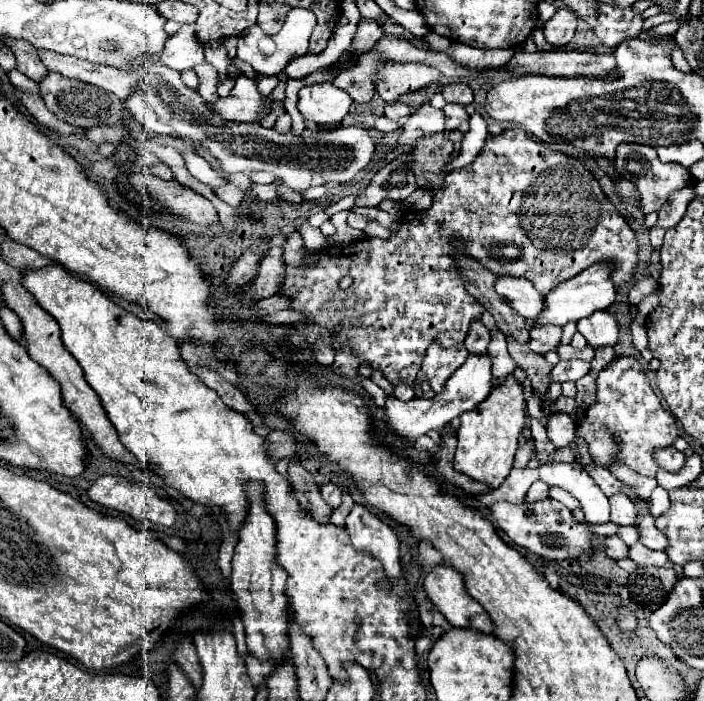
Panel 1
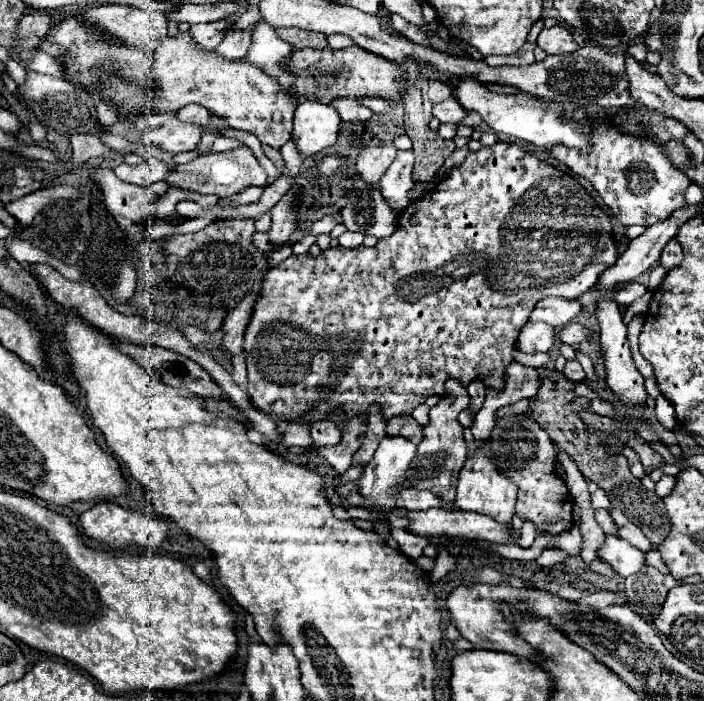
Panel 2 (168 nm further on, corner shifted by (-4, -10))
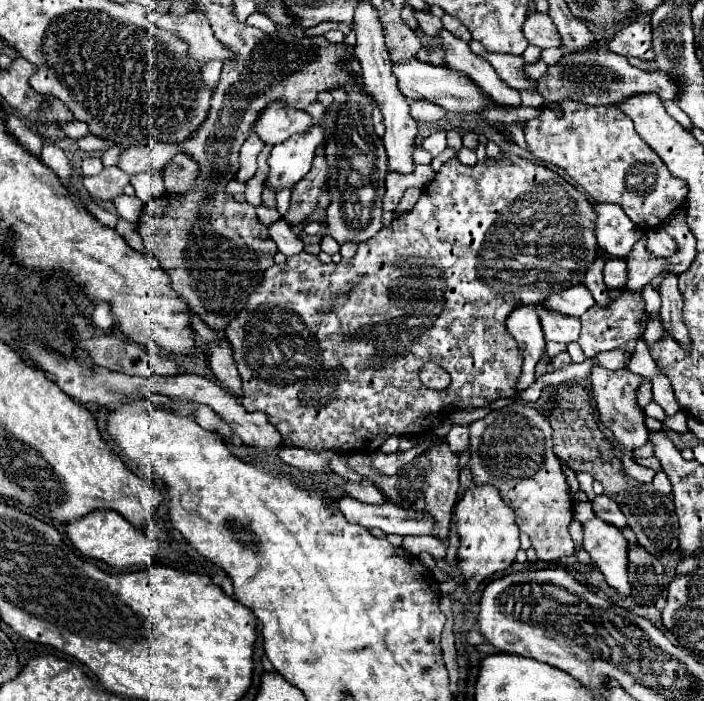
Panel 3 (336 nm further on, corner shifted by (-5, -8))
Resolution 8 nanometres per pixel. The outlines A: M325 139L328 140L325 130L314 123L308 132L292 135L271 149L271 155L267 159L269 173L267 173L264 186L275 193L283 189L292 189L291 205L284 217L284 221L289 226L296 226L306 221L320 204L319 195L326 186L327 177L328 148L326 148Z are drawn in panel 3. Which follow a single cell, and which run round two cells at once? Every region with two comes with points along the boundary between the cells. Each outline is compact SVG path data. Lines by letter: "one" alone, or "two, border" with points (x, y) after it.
A: two, border (324, 144), (322, 143), (314, 151), (310, 168), (292, 188)

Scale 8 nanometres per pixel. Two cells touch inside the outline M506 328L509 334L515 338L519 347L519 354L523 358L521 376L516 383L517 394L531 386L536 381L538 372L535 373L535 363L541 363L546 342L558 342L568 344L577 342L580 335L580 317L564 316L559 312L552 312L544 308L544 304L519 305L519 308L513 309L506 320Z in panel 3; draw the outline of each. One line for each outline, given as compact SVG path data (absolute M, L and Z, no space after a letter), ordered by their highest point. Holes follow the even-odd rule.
M544 304L536 306L536 313L543 329L546 342L568 344L577 342L580 335L580 317L564 316L544 308Z
M519 305L519 308L513 309L507 317L506 328L515 338L519 354L523 358L521 376L516 383L518 394L536 381L538 372L535 373L535 363L539 365L542 361L546 340L536 306L533 305Z

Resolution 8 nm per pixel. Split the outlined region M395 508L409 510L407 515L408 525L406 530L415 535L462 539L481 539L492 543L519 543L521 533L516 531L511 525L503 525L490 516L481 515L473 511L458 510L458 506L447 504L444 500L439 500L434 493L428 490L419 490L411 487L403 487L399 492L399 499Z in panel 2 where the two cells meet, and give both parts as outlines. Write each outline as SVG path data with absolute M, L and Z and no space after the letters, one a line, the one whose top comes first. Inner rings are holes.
M411 487L401 488L395 508L404 508L409 511L426 510L431 508L458 510L458 506L453 506L447 504L444 500L439 500L439 498L437 498L437 496L431 491L419 490Z
M431 508L426 510L409 511L407 515L408 525L406 530L415 535L432 537L446 537L446 538L462 538L462 539L481 539L490 541L492 543L519 543L521 533L516 531L511 525L503 525L490 516L481 515L473 511L462 510L447 510L444 508Z

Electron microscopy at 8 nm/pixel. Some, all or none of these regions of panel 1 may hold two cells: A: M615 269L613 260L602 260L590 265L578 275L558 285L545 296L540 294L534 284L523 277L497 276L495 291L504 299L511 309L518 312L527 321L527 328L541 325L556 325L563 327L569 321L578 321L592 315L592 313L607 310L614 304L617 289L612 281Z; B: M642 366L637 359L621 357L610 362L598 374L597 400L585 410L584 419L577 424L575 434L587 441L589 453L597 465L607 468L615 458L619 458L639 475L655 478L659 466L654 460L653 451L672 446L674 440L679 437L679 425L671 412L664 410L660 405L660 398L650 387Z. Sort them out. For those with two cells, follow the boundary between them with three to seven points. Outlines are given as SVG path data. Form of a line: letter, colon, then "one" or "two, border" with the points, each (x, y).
A: two, border (545, 296), (544, 305), (539, 315), (527, 322)
B: one

